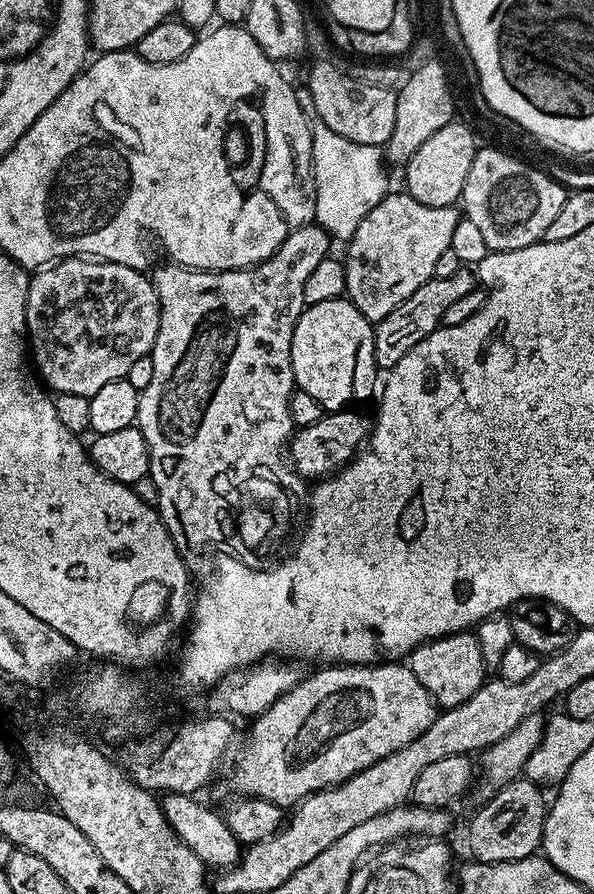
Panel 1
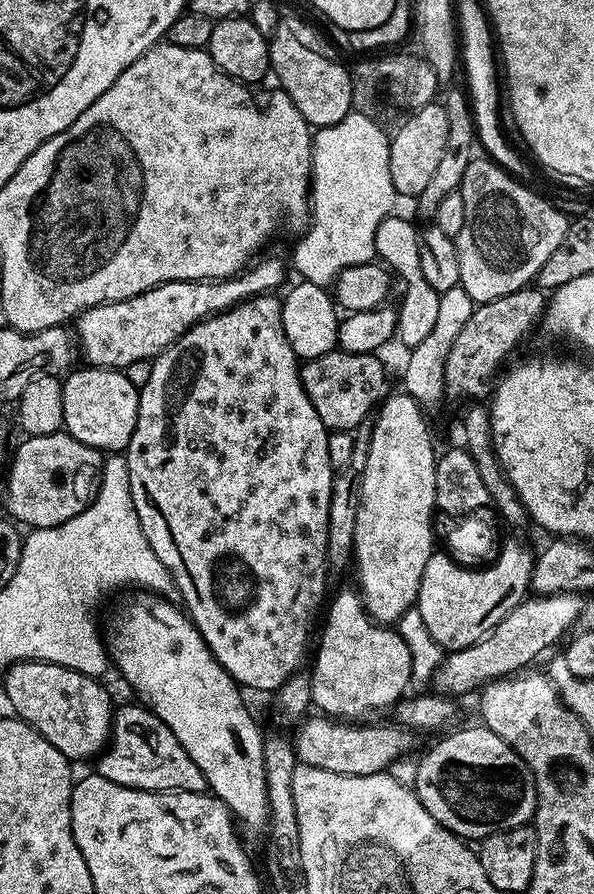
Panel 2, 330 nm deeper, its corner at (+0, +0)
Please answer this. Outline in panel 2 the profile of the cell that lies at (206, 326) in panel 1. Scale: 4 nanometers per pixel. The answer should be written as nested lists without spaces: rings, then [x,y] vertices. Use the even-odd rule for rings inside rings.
[[[279,295],[256,296],[252,300],[244,300],[240,304],[235,304],[234,307],[227,308],[226,311],[220,312],[216,316],[208,316],[204,320],[199,320],[193,328],[186,330],[186,334],[179,336],[166,351],[161,352],[159,356],[152,360],[150,382],[146,382],[146,386],[139,389],[138,422],[134,426],[134,434],[130,438],[126,449],[126,459],[130,470],[130,494],[134,502],[134,510],[138,514],[138,522],[142,526],[142,534],[146,534],[146,542],[150,546],[150,550],[154,550],[154,554],[158,554],[158,562],[162,562],[162,566],[166,566],[166,570],[172,576],[175,591],[178,596],[180,592],[181,598],[184,599],[185,605],[183,604],[183,607],[186,609],[187,615],[192,623],[196,625],[196,629],[202,634],[202,638],[208,643],[208,649],[211,650],[213,658],[232,675],[237,685],[243,686],[245,689],[247,689],[246,687],[257,688],[258,691],[268,692],[268,694],[275,693],[276,689],[281,688],[303,665],[300,663],[303,662],[304,651],[308,648],[308,635],[312,632],[312,623],[315,622],[316,615],[319,612],[321,615],[322,605],[325,603],[324,584],[329,583],[326,542],[328,541],[328,515],[330,514],[330,494],[332,493],[332,478],[334,475],[330,454],[328,453],[329,429],[324,427],[322,418],[318,418],[318,410],[314,410],[314,402],[310,402],[310,398],[302,386],[300,365],[301,361],[294,354],[294,350],[290,346],[290,338],[286,338],[286,330],[282,326],[282,300]]]

